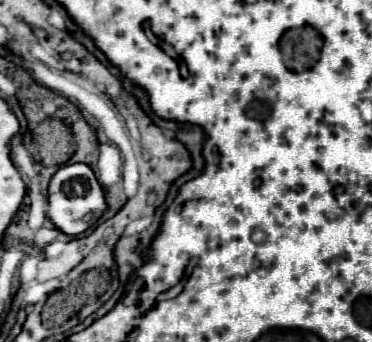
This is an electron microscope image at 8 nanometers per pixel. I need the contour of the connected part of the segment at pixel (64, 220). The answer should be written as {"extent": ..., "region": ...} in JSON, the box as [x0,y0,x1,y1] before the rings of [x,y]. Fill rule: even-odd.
{"extent":[48,163,106,235],"region":[[[74,163],[74,165],[62,165],[50,179],[48,187],[48,219],[56,225],[66,235],[80,235],[86,229],[90,229],[98,217],[106,211],[106,201],[104,201],[104,191],[98,185],[92,169],[84,163]]]}

